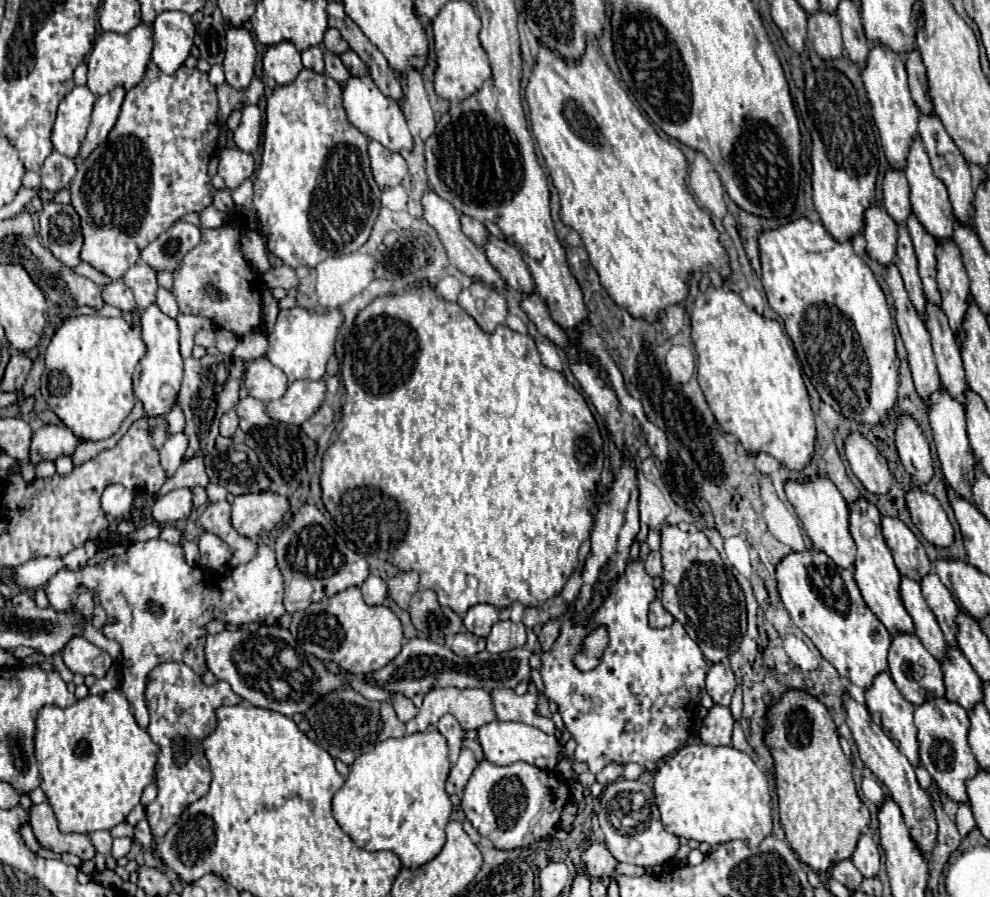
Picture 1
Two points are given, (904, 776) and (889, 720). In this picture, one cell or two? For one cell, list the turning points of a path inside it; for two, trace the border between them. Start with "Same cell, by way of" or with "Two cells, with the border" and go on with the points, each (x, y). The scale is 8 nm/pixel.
Two cells, with the border (865, 705), (873, 721), (882, 727), (886, 736), (895, 741), (900, 752), (908, 758), (910, 764), (914, 767)

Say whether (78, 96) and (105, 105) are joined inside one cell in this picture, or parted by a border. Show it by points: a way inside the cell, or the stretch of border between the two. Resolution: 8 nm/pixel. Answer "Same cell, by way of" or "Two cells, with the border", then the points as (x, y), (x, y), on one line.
Two cells, with the border (75, 159), (76, 156), (79, 154), (84, 138), (86, 138), (86, 134), (90, 125), (94, 102), (97, 100), (97, 97)

